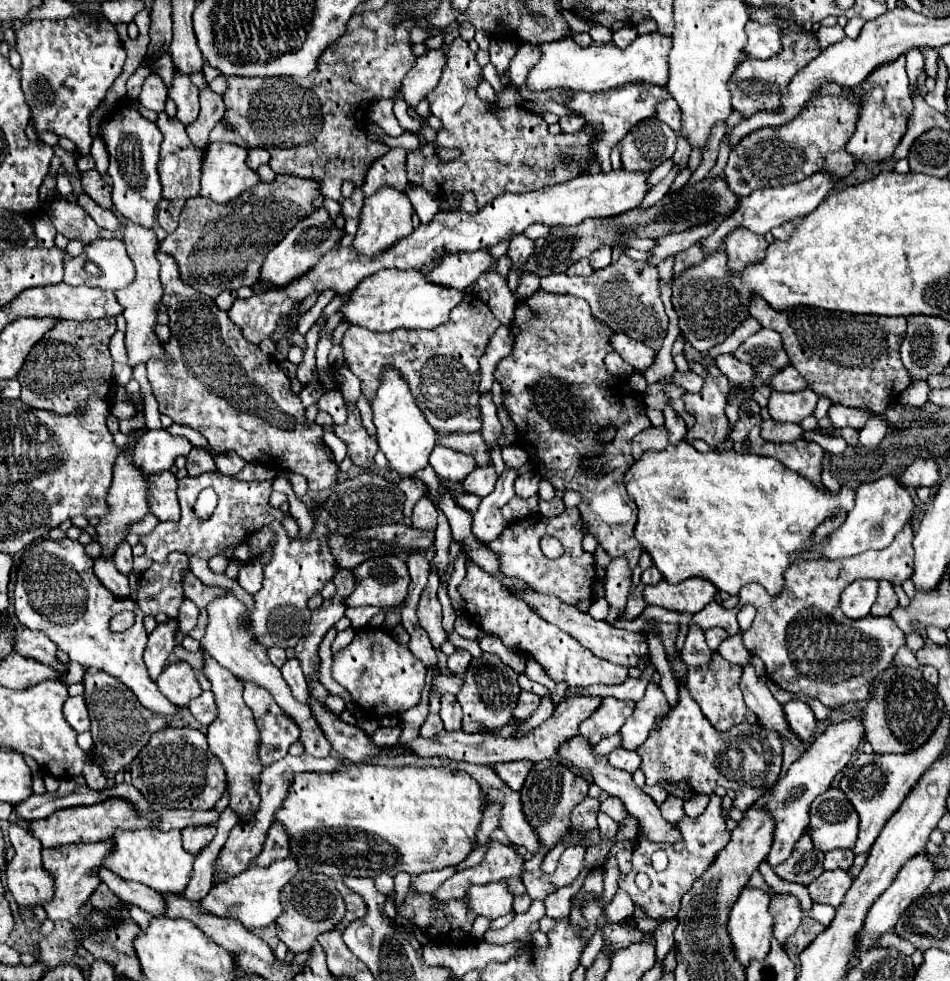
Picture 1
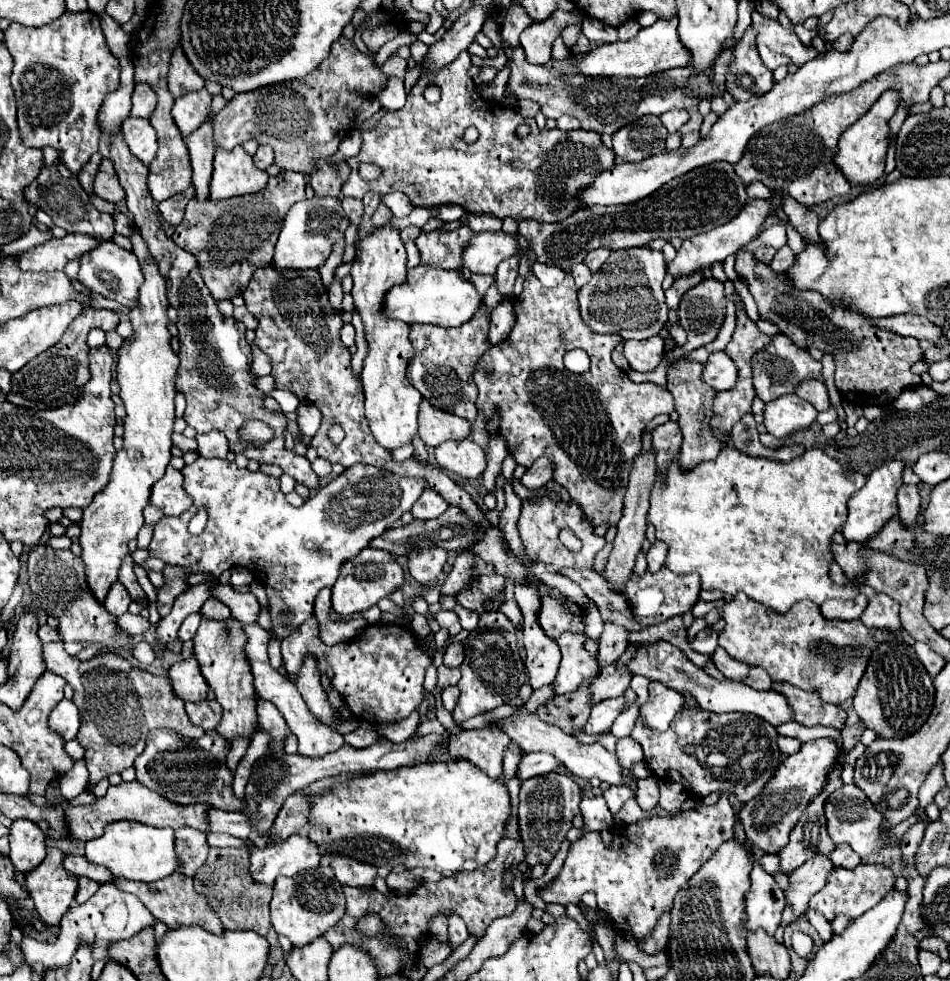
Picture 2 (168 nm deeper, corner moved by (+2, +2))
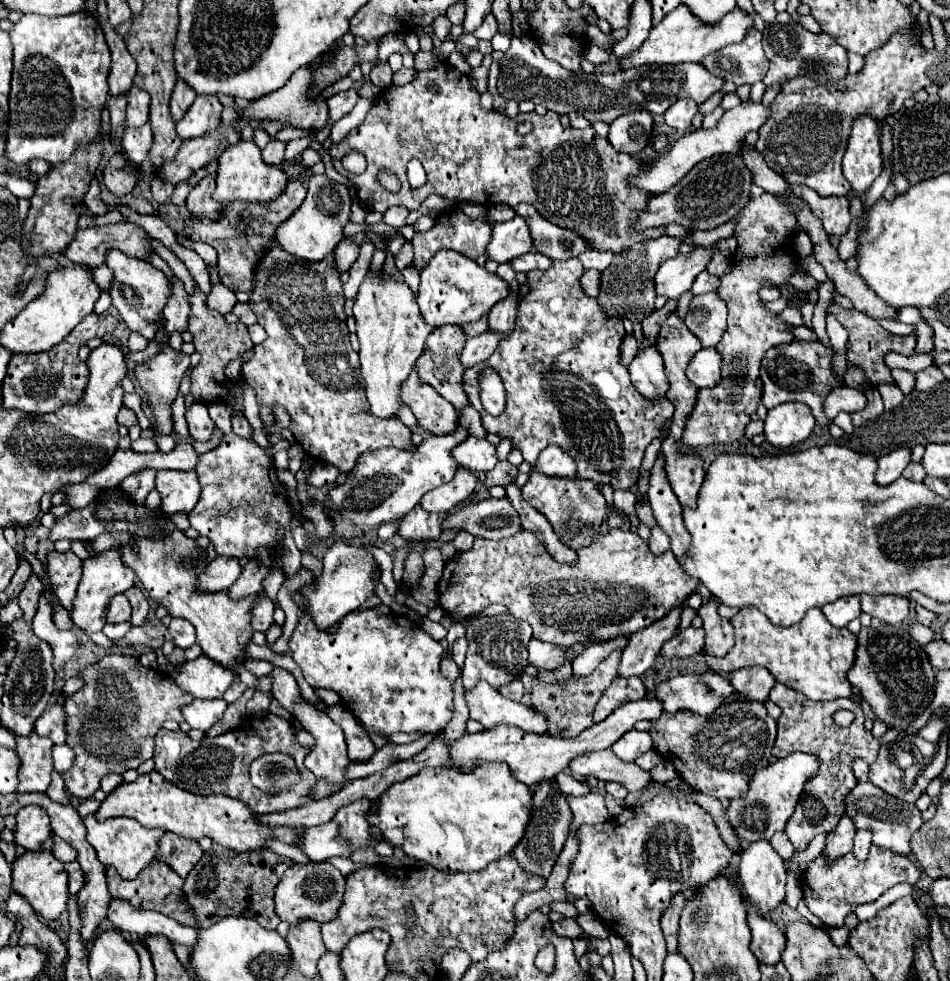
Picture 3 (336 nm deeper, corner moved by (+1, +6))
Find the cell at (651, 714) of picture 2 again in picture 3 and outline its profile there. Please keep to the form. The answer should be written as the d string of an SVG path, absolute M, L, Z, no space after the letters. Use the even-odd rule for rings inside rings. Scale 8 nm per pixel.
M706 671L700 675L678 675L662 681L656 685L656 693L668 713L688 709L698 715L712 715L718 707L722 707L724 699L736 693L736 689L730 679Z

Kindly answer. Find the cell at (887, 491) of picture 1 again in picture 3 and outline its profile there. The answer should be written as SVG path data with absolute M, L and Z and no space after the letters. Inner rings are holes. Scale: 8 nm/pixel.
M898 447L898 449L894 449L892 453L882 455L882 457L878 459L876 483L878 483L878 485L888 485L888 483L896 481L896 479L902 475L904 467L910 463L910 455L912 455L912 453L910 453L910 449L906 449L906 447Z

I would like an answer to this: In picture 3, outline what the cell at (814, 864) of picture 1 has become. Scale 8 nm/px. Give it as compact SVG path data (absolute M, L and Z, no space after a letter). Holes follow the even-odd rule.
M776 683L770 693L770 701L774 701L782 709L782 715L778 719L778 737L776 737L772 755L788 757L796 751L802 751L802 753L812 753L820 759L818 773L812 779L808 779L808 783L804 785L804 791L796 805L796 811L792 813L792 817L786 823L786 835L790 837L792 845L796 847L796 851L804 851L818 833L830 833L834 829L834 825L840 821L840 817L844 813L844 797L858 783L854 777L854 771L852 771L852 761L856 757L860 757L868 765L872 765L878 757L878 749L884 743L894 741L898 737L898 731L888 729L884 733L884 737L876 739L870 731L866 731L864 713L852 699L810 701L800 691L794 691L794 689L788 689L786 685ZM838 709L850 709L856 715L856 719L850 727L840 727L834 723L832 715Z

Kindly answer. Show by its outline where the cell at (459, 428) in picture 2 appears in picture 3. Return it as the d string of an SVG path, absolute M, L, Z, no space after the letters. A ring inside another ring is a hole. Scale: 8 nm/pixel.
M416 367L406 377L406 381L400 385L400 399L412 409L418 423L430 431L430 433L450 433L450 429L456 427L458 411L454 405L448 405L436 389L432 389L428 383L424 383Z

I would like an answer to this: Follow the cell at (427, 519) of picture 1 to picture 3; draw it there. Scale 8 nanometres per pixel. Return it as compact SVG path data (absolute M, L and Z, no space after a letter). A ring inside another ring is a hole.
M458 467L454 479L446 485L430 489L422 497L420 505L422 505L422 509L428 509L430 513L450 511L472 495L472 491L476 489L476 483L478 483L478 475L474 471L470 471L466 467Z

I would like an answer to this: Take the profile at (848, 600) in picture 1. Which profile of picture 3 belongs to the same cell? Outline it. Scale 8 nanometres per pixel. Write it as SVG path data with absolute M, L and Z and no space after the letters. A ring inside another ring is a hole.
M842 597L834 603L828 603L822 607L822 613L834 627L846 627L852 619L860 617L860 597Z

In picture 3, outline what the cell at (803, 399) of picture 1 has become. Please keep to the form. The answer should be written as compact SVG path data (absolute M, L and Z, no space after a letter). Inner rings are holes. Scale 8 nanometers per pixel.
M784 403L768 411L764 421L764 437L774 447L790 447L810 437L814 417L804 403Z

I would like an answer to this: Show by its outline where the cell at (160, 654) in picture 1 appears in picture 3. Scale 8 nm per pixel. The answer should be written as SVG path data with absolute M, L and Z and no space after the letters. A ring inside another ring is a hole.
M218 555L200 575L200 585L202 589L208 591L220 591L228 589L242 573L242 565L238 563L236 557L224 557Z

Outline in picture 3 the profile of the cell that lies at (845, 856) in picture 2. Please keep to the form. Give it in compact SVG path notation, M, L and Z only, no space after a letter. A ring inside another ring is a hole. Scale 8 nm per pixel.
M858 829L856 837L854 837L854 849L852 849L852 853L858 859L866 859L870 845L872 845L872 831L870 829Z

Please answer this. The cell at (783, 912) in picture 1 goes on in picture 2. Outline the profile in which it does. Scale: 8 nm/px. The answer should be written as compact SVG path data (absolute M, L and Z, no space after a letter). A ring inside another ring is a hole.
M811 857L811 861L805 861L799 869L795 869L789 875L789 887L785 889L785 901L797 917L807 911L809 897L825 885L831 869L833 865L831 861L827 861L827 857Z

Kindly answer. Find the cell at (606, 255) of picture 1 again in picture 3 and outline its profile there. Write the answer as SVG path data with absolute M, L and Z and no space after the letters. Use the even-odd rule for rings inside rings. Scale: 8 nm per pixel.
M586 251L578 257L584 265L584 269L596 269L596 271L606 271L612 263L612 253L600 253L600 251Z

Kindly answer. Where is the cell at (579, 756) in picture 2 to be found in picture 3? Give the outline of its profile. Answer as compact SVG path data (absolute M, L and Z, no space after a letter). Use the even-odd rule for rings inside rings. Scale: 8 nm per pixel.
M484 681L466 691L466 703L470 709L470 719L480 721L486 729L496 725L516 725L528 733L548 733L544 717L540 717L540 713L526 707L524 703L502 697Z

